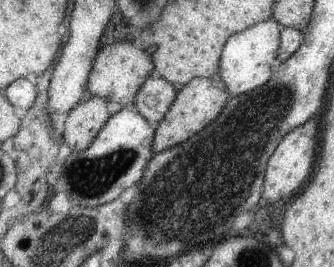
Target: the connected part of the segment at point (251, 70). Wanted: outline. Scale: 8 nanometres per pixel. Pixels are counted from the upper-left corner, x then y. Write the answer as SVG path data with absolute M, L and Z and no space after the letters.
M273 17L237 32L224 43L218 76L227 85L232 97L254 91L271 79L274 74L273 65L278 61L279 48L282 46L281 35L280 23Z

